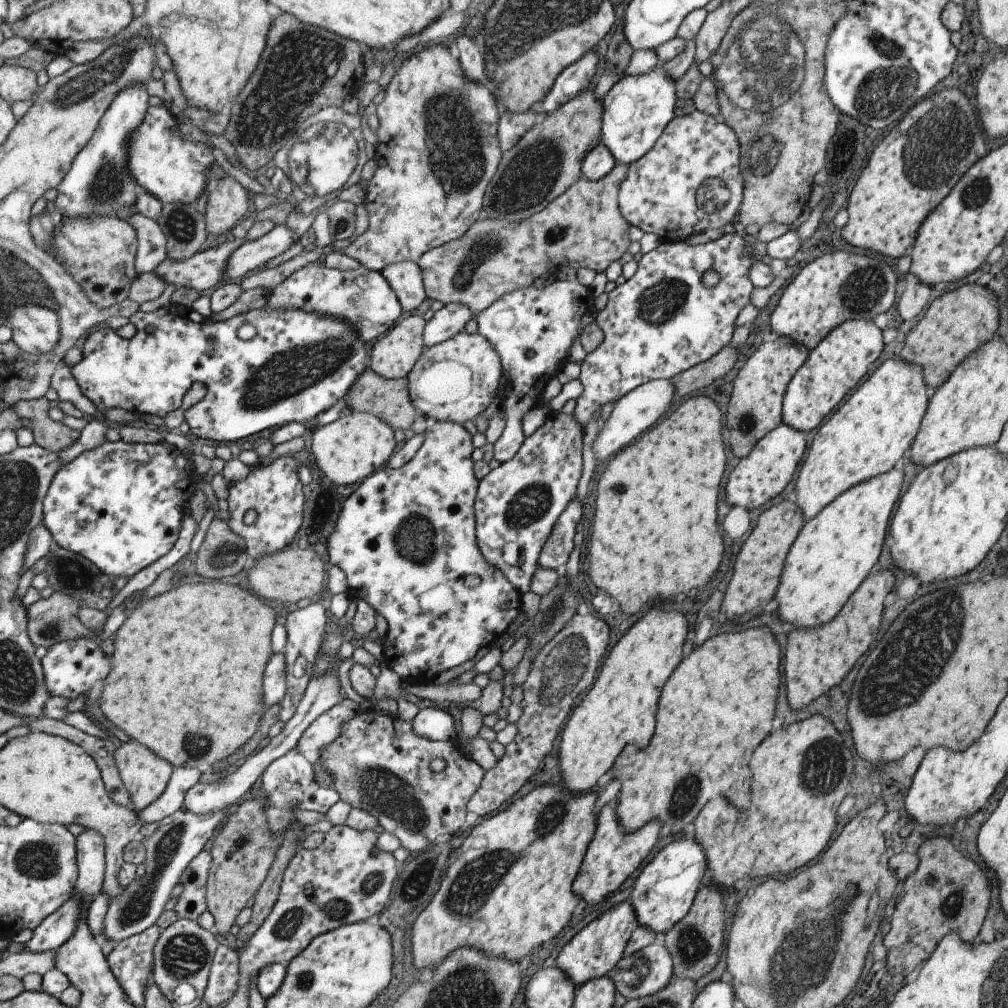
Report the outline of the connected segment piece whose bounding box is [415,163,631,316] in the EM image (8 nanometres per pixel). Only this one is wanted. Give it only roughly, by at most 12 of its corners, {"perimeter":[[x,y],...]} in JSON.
{"perimeter":[[628,164],[580,176],[517,225],[478,218],[415,262],[477,316],[545,272],[629,248]]}

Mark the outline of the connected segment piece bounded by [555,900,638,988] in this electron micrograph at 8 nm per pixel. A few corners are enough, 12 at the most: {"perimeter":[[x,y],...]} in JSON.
{"perimeter":[[628,900],[564,944],[556,967],[576,988],[608,976],[638,926]]}

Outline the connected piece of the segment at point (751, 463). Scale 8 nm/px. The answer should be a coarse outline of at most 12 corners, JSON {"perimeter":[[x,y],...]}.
{"perimeter":[[781,422],[736,460],[725,502],[751,510],[791,482],[807,434]]}

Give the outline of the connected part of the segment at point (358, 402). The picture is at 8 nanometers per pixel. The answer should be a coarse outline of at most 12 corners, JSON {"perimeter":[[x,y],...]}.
{"perimeter":[[369,367],[344,394],[350,412],[404,430],[417,417],[406,379]]}

